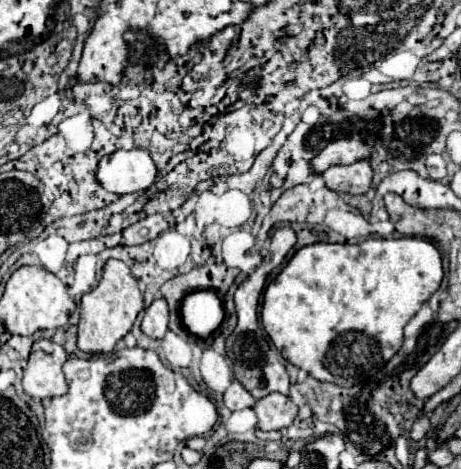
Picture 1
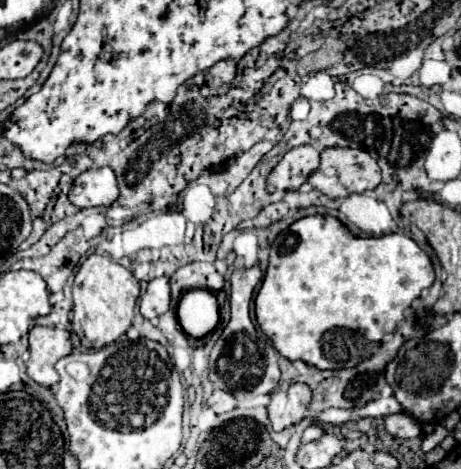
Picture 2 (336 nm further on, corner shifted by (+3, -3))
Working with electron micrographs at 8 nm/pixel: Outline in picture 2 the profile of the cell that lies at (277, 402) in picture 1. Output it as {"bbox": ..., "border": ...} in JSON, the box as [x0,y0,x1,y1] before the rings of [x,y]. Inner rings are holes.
{"bbox":[268,384,310,430],"border":[[[292,384],[288,390],[276,390],[272,394],[272,400],[268,404],[268,418],[270,418],[270,424],[274,430],[284,430],[292,424],[298,424],[302,418],[304,418],[304,410],[308,408],[310,404],[310,388],[306,384]]]}

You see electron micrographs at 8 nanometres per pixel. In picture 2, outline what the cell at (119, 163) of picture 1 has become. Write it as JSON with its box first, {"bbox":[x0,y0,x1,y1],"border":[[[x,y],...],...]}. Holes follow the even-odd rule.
{"bbox":[68,168,120,208],"border":[[[92,168],[82,172],[68,194],[70,202],[78,208],[110,206],[120,196],[118,180],[112,168]]]}

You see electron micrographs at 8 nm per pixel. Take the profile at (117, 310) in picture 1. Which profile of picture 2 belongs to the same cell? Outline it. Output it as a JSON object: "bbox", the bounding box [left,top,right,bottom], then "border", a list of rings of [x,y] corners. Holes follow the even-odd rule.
{"bbox":[72,254,140,350],"border":[[[92,254],[80,266],[72,284],[72,328],[88,350],[100,350],[116,342],[132,324],[136,300],[140,296],[140,284],[130,270],[120,266],[108,256]]]}

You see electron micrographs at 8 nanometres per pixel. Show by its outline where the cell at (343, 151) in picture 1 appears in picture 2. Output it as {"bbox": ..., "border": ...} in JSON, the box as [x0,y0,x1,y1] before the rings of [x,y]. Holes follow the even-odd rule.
{"bbox":[268,144,320,192],"border":[[[304,144],[286,152],[278,166],[268,176],[268,192],[298,190],[308,176],[320,166],[320,150]]]}

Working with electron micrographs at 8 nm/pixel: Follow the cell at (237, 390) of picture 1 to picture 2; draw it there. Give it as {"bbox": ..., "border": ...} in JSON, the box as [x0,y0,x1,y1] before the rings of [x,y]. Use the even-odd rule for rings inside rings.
{"bbox":[208,390,236,412],"border":[[[214,390],[214,394],[208,398],[208,406],[216,412],[230,412],[232,408],[236,408],[236,398],[230,392]]]}

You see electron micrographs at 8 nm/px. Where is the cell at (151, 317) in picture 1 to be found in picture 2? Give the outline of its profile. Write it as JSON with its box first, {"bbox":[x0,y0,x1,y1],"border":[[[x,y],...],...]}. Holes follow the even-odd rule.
{"bbox":[140,278,170,320],"border":[[[154,278],[148,284],[146,294],[140,298],[140,314],[146,320],[156,320],[158,316],[162,316],[168,310],[170,304],[170,284],[168,278]]]}

